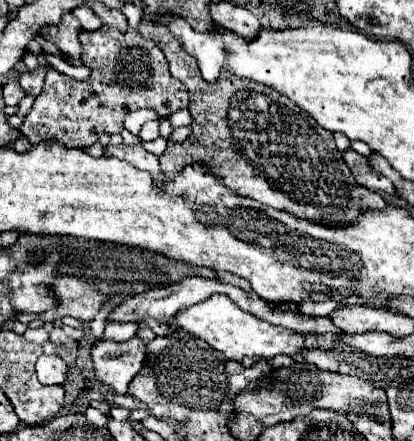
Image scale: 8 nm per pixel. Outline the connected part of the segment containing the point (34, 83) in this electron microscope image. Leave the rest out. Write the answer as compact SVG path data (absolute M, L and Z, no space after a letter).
M41 64L35 72L25 72L25 74L21 74L19 82L21 82L21 86L23 86L23 90L25 90L27 94L37 96L37 94L41 92L41 88L43 88L43 76L45 76L45 70L47 70L47 66L45 66L45 64Z

